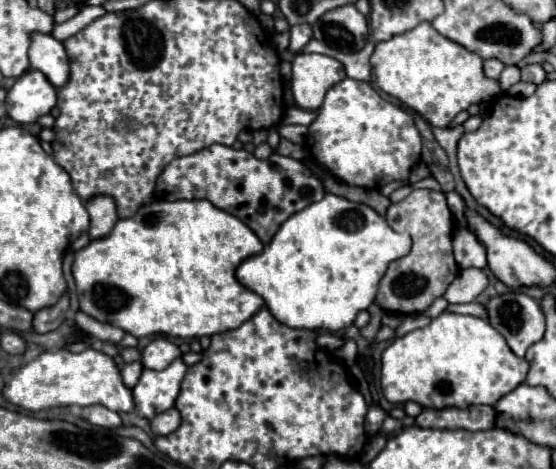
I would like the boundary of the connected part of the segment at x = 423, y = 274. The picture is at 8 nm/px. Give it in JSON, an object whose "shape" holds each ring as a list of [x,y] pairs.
{"shape":[[[414,190],[402,202],[390,204],[386,222],[392,230],[410,234],[412,250],[388,266],[380,280],[376,302],[384,312],[422,314],[458,276],[458,266],[452,258],[452,214],[446,206],[446,198],[438,190]]]}

